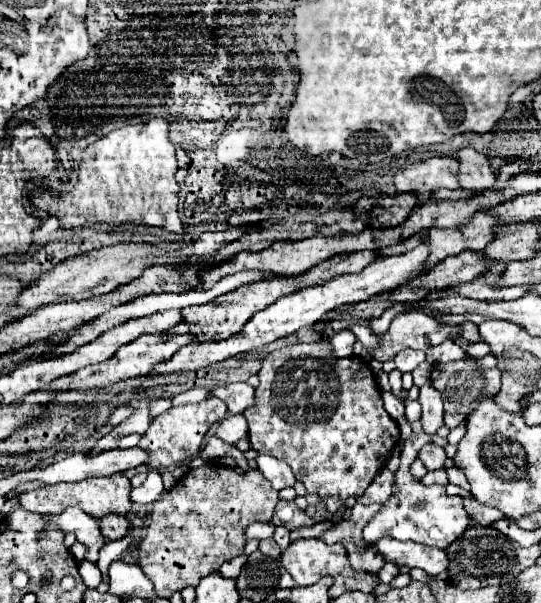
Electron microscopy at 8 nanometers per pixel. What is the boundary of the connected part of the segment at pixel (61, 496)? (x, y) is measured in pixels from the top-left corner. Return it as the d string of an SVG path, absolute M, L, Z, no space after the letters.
M114 474L114 476L106 476L106 478L92 478L92 480L74 482L74 484L62 482L62 484L54 484L54 486L44 486L40 490L22 492L22 494L18 494L18 502L22 504L22 508L38 512L38 514L64 512L64 508L68 508L68 506L78 506L92 518L104 518L108 514L124 516L132 510L130 490L132 490L132 486L130 486L130 480L126 478L126 474Z

